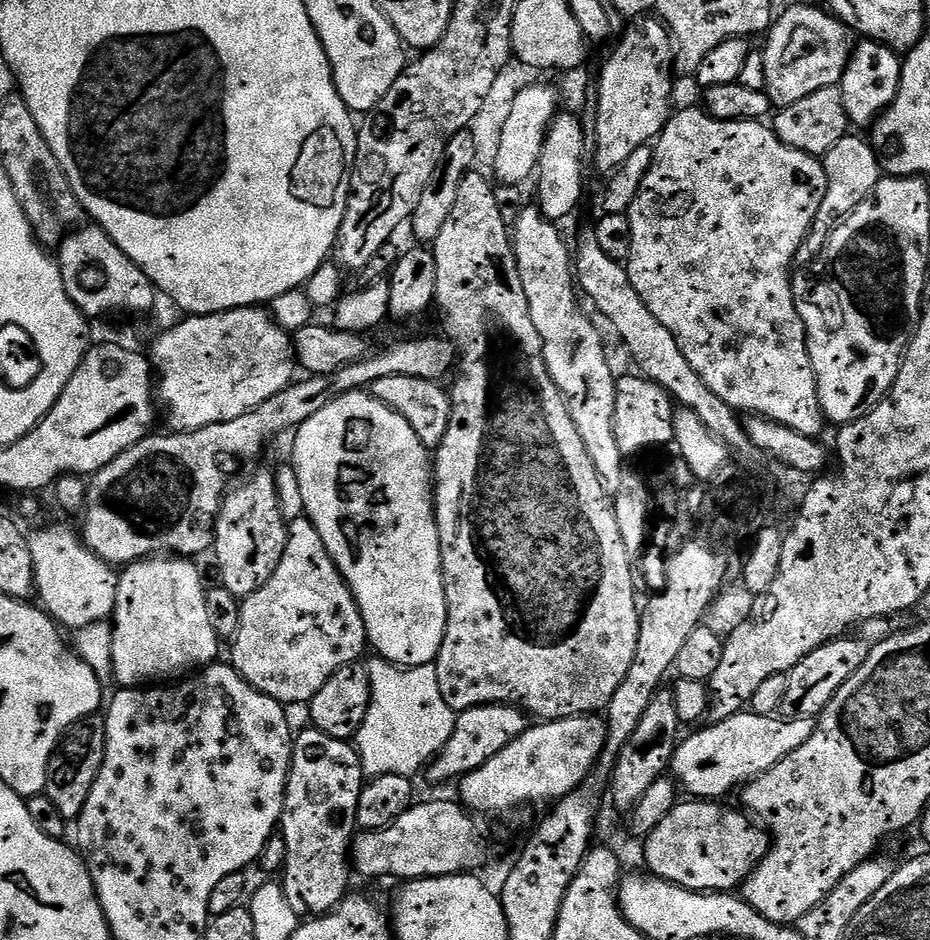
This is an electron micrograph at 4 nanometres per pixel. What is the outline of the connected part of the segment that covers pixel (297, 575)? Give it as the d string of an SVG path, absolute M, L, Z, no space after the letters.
M306 518L293 520L289 523L286 550L282 554L282 562L278 562L278 570L274 570L270 582L266 582L266 586L262 586L254 594L243 597L240 605L240 625L231 644L232 657L230 657L230 663L232 667L242 674L242 678L246 678L246 682L250 682L250 686L254 686L262 694L280 701L285 706L291 706L291 704L307 705L308 701L314 698L314 694L318 694L318 690L322 690L322 686L326 686L326 678L330 678L330 674L342 670L342 666L357 663L361 659L360 655L363 654L364 648L369 647L366 626L360 608L356 605L356 600L353 598L351 590L348 589L344 576L330 558L330 554L322 542L322 534L318 534L318 530Z

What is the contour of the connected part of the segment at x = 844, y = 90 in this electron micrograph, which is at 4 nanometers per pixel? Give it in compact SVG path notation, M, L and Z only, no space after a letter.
M861 39L852 49L846 70L838 85L838 98L846 106L849 125L856 124L860 130L871 129L880 115L894 102L902 78L904 62L901 53L876 40Z

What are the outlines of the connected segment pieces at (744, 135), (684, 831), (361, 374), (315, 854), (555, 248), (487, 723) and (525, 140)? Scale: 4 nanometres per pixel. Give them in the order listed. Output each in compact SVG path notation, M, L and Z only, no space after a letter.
M700 106L684 108L681 112L673 111L666 126L656 137L651 153L652 164L648 173L641 178L638 194L626 213L630 224L630 252L626 261L630 282L646 304L646 308L670 330L670 334L681 347L682 354L686 356L686 361L690 362L698 377L718 398L722 398L722 401L728 403L737 413L748 412L744 414L763 416L764 419L778 422L790 430L798 430L798 434L819 437L819 432L826 427L826 421L820 408L814 366L810 362L808 335L794 302L792 275L798 246L802 246L808 236L814 222L814 214L818 214L818 206L822 206L822 198L826 198L828 179L823 163L802 150L786 146L767 123L759 120L719 120Z
M700 798L688 803L692 804L677 802L674 810L670 810L670 814L666 814L666 818L662 818L662 822L658 822L658 826L654 826L654 830L643 841L647 871L691 892L732 892L739 889L768 851L769 833L755 823L752 825L748 821L751 819L743 811L727 812L716 805L719 803L705 802Z
M440 334L424 336L421 340L400 340L381 352L375 352L350 366L342 366L342 370L332 373L331 376L297 379L274 398L262 402L262 406L242 414L242 418L233 418L231 422L218 422L214 426L202 426L193 432L168 430L165 431L165 436L150 434L145 440L130 446L130 450L118 454L118 458L114 458L114 462L107 464L101 472L95 473L88 484L88 503L84 505L82 513L82 539L88 549L113 566L127 566L135 564L137 560L165 554L177 558L197 558L196 556L202 555L207 548L209 551L216 543L216 520L220 516L224 497L233 483L232 475L239 470L243 460L254 459L267 446L268 440L274 439L279 432L284 432L287 428L299 428L302 422L306 422L306 418L314 418L314 414L318 414L318 410L322 410L322 406L326 406L334 397L367 389L374 382L378 382L378 378L401 376L444 382L444 379L449 379L450 373L458 364L456 345Z
M309 727L307 731L301 736L299 733L292 746L292 769L288 772L284 809L278 828L283 833L286 844L286 858L282 869L286 898L299 916L315 918L336 911L344 903L345 896L349 895L348 883L354 877L350 867L350 849L358 831L358 798L364 789L366 777L360 764L360 753L349 741L330 738L330 734L322 734L313 727Z
M538 207L523 209L511 233L512 248L516 251L518 262L518 278L522 278L522 290L526 290L526 302L530 306L530 318L534 318L534 327L538 330L538 338L542 338L544 343L550 378L554 378L554 386L558 386L568 404L570 418L574 418L574 426L578 426L578 434L582 434L586 454L590 454L590 462L594 462L594 470L598 470L602 486L610 494L615 494L626 474L626 457L618 450L618 438L614 438L618 376L608 365L599 330L576 301L578 288L574 283L574 256L569 241L567 244L556 228L559 227L548 220Z
M487 704L474 706L470 710L459 713L452 737L446 746L436 756L435 760L427 765L428 780L432 784L444 784L447 780L459 781L469 776L478 766L490 762L496 754L502 754L510 742L514 742L530 726L530 720L519 708L511 708L508 704Z
M541 82L522 90L514 98L510 118L502 131L502 142L499 143L498 160L495 179L504 186L520 186L523 180L530 181L537 171L537 164L543 150L544 137L558 113L558 92L555 87L547 88L547 83Z

